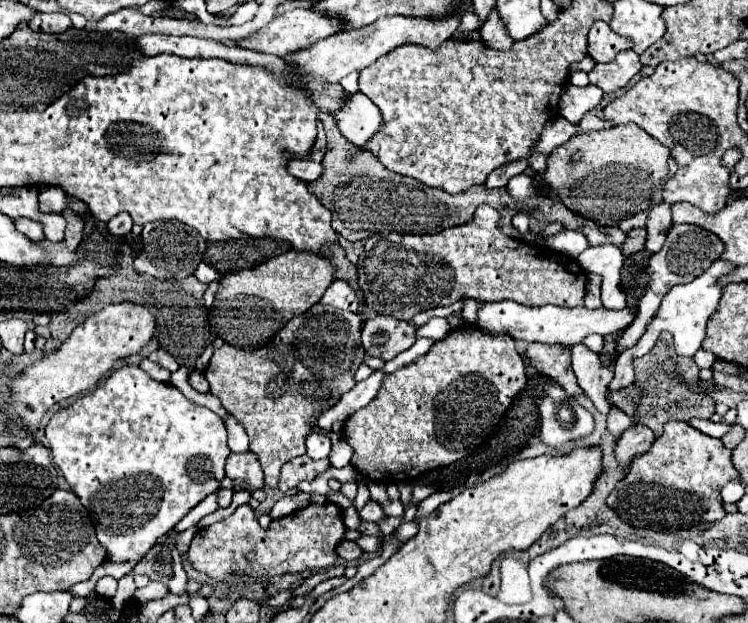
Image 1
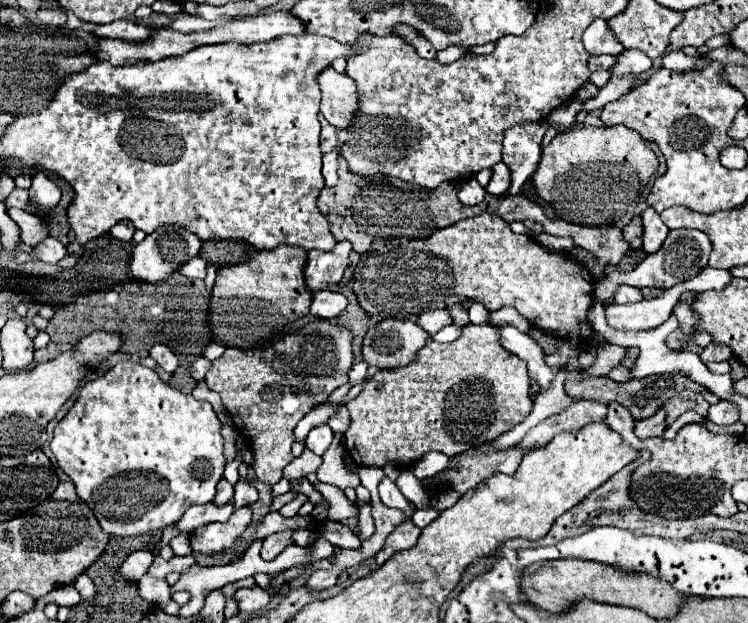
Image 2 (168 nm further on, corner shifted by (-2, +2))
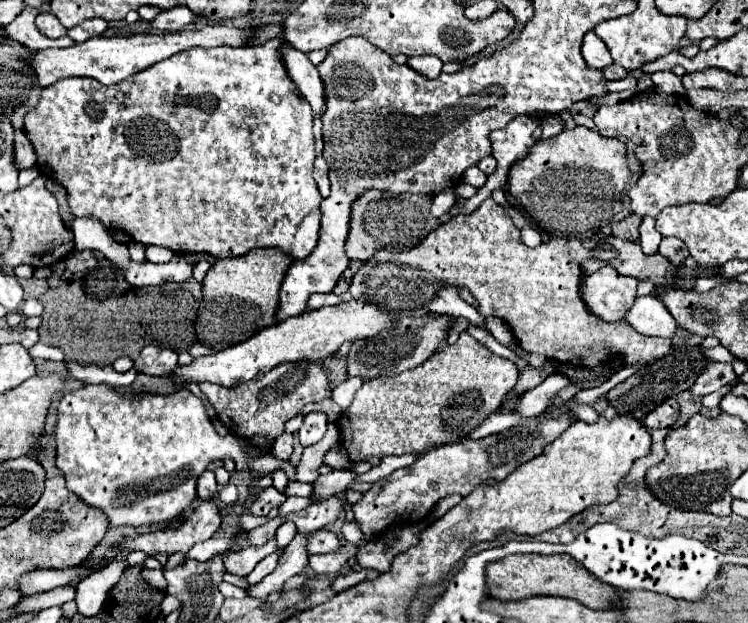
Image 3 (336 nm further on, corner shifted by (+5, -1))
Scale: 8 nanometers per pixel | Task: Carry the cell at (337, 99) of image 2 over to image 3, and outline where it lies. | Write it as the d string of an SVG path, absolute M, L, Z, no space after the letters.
M291 45L281 47L281 61L285 63L285 69L291 77L291 81L297 85L303 99L309 101L315 115L323 115L325 111L325 97L323 97L323 81L315 69L315 65L307 59L305 53L293 49Z

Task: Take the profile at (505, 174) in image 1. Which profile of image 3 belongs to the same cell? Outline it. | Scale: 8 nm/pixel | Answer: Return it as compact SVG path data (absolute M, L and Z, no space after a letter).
M469 167L469 169L465 171L465 175L463 175L463 181L469 183L469 185L473 185L473 187L481 187L481 185L485 185L487 175L485 175L483 171L479 171L477 167Z

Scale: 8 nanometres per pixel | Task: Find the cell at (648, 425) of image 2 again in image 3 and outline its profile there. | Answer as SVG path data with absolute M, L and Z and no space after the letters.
M667 399L665 403L661 403L657 409L653 409L643 425L653 431L653 429L661 429L661 427L673 427L675 421L679 419L679 401L677 399Z

